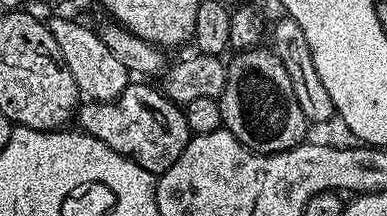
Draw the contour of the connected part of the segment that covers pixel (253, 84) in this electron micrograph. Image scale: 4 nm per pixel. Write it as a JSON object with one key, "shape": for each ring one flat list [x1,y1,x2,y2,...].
{"shape":[[268,48,242,50,231,56,233,58,228,58,226,62,228,75,225,88,218,99,223,129,229,130,247,150,253,150,256,154,286,152,305,141,307,134,304,133,310,129,310,123,298,104,298,96,294,96,294,84,290,84,290,72,286,72,286,64,282,64,280,57]]}

